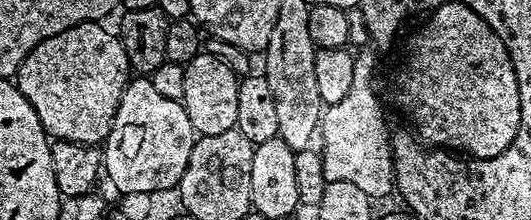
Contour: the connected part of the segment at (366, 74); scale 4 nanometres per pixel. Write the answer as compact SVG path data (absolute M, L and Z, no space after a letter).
M373 46L357 48L352 65L352 89L342 100L329 104L323 110L320 124L320 143L322 139L322 175L326 183L348 181L370 195L371 200L378 201L385 195L394 195L394 154L390 148L391 128L386 128L386 115L382 112L382 103L378 100L378 91L374 88L374 62L379 52Z

